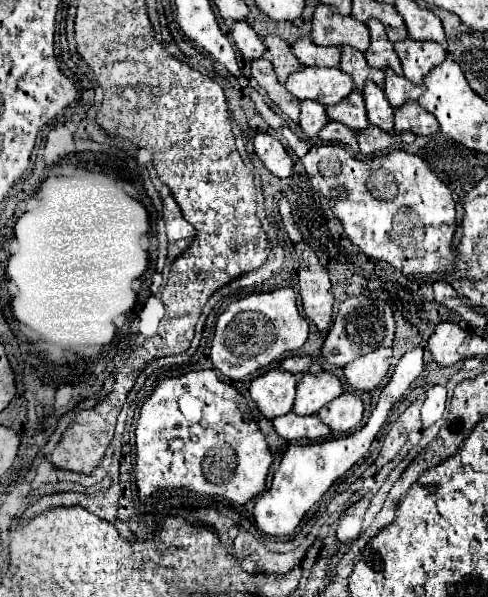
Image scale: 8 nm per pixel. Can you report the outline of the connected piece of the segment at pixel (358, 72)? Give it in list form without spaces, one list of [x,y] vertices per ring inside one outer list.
[[[342,47],[340,69],[354,79],[354,85],[356,85],[358,89],[362,89],[366,81],[372,81],[372,83],[376,83],[376,85],[380,85],[380,87],[384,85],[384,71],[372,69],[372,67],[366,63],[364,55],[362,55],[358,49]]]

